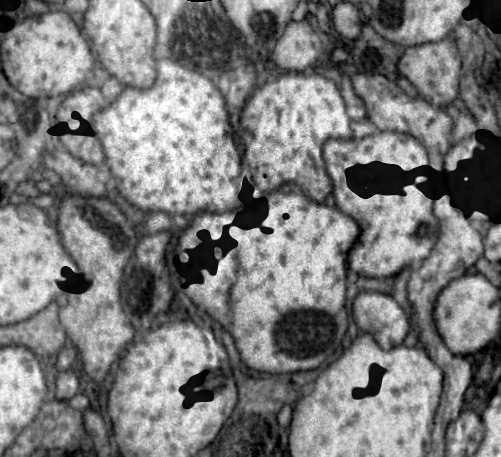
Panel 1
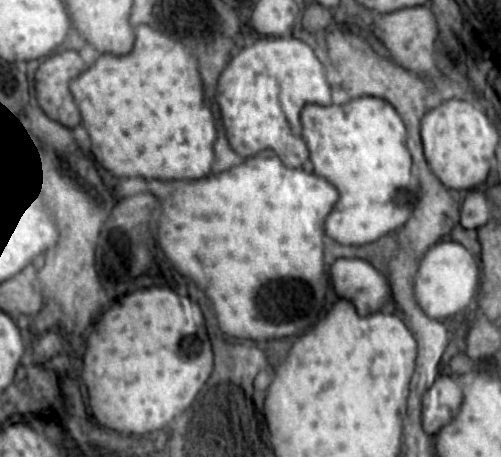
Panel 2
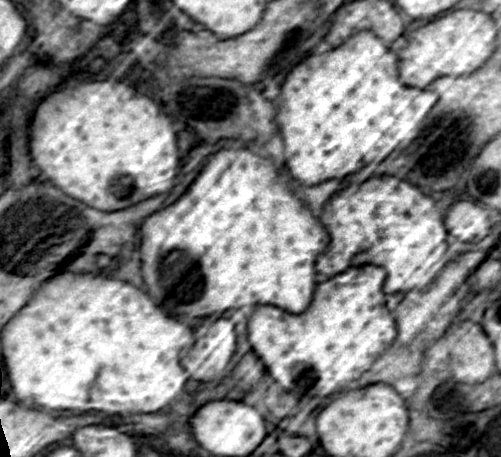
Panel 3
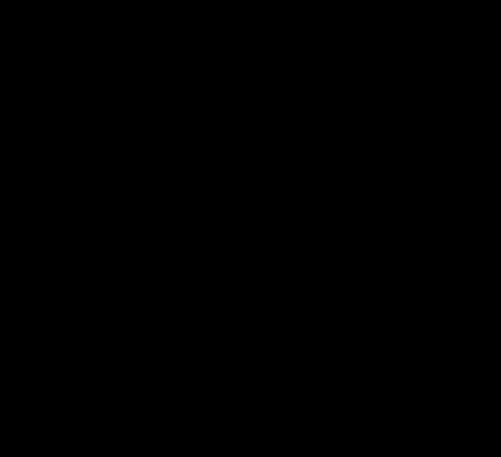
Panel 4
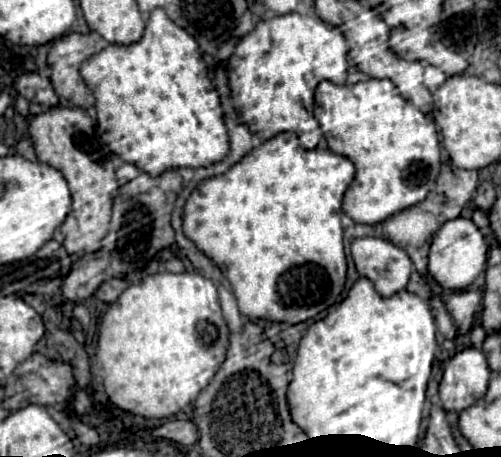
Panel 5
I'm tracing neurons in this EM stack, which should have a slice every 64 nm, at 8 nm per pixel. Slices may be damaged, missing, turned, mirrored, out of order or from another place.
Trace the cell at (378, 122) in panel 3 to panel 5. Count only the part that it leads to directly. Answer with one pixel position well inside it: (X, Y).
(157, 107)

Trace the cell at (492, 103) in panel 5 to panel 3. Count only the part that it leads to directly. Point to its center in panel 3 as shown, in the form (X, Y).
(369, 423)

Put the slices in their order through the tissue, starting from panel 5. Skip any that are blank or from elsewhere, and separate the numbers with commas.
5, 3, 2, 1

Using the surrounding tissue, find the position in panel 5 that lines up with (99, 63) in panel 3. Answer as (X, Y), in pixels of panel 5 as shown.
(81, 338)

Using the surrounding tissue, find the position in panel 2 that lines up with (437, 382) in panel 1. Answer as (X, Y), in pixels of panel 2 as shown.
(412, 348)

